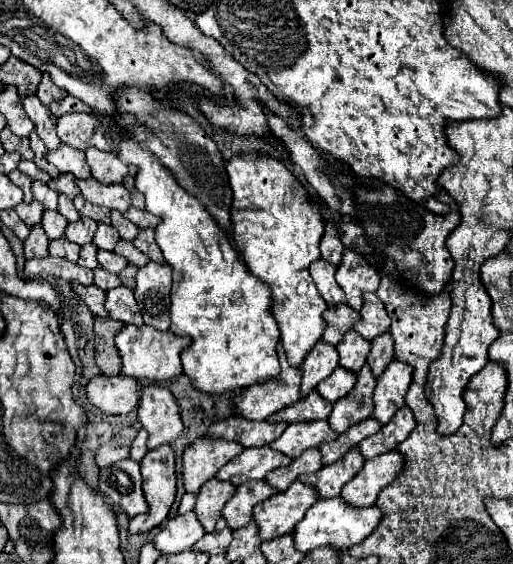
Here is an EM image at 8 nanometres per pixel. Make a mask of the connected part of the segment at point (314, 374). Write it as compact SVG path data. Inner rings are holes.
M319 340L311 352L305 356L301 370L303 370L303 380L301 380L301 396L307 396L309 390L313 390L323 378L327 378L335 368L339 366L339 354L335 346Z

